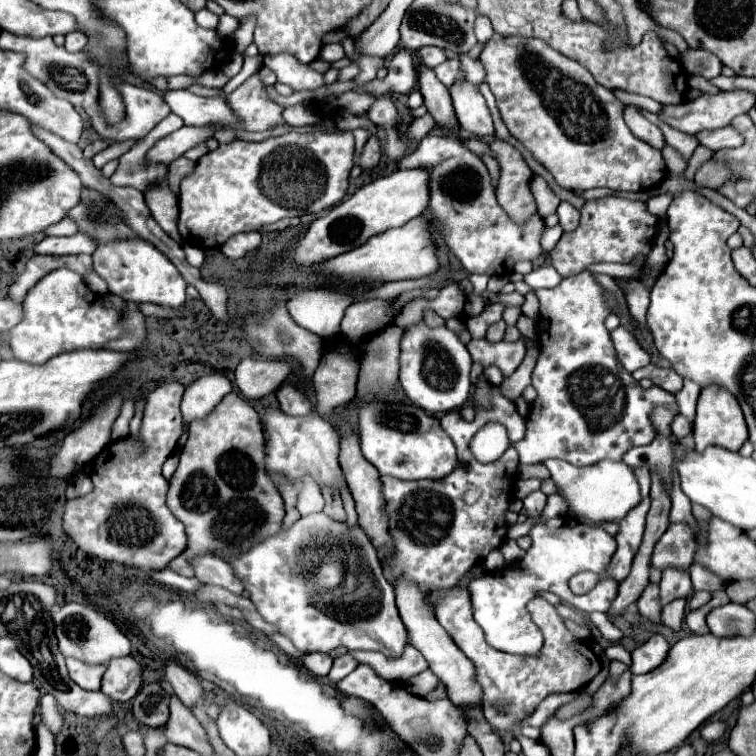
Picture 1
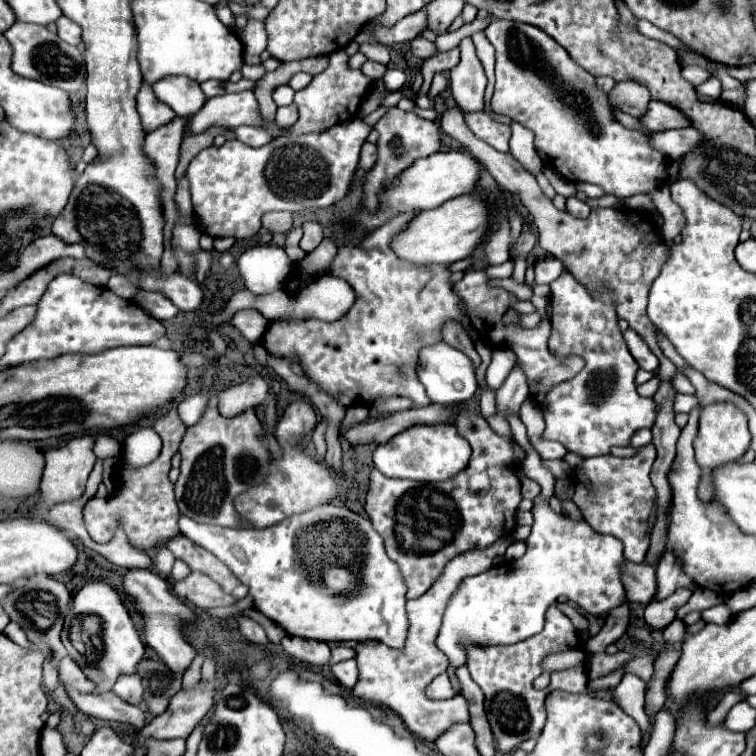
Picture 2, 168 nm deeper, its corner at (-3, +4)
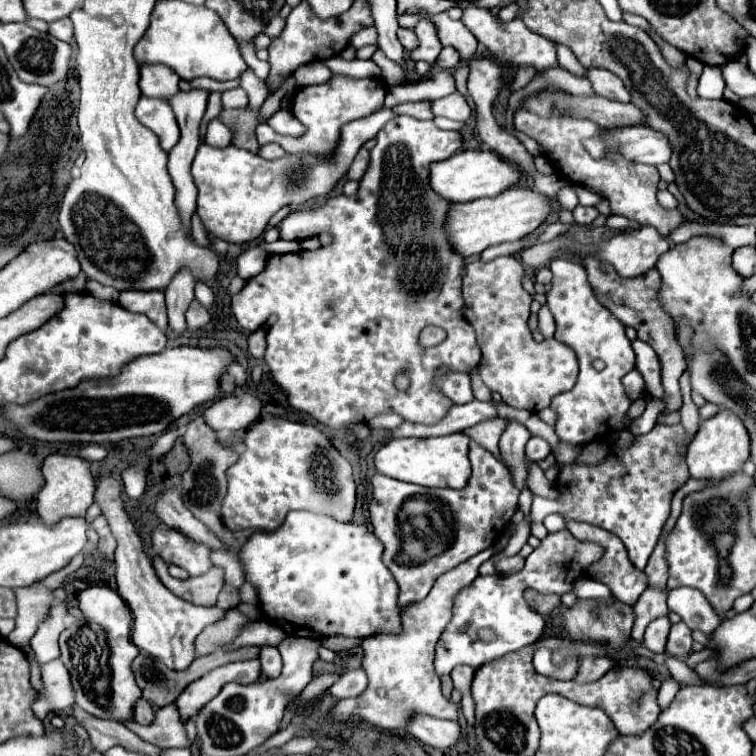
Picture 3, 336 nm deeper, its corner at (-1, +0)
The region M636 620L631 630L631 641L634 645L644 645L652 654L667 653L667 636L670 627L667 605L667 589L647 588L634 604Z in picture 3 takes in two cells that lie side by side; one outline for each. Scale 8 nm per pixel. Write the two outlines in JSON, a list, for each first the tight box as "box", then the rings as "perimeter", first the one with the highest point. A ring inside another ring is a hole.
[{"box":[631,588,671,645],"perimeter":[[[647,588],[642,592],[633,608],[636,620],[631,630],[631,641],[634,645],[640,645],[648,624],[671,612],[667,605],[667,589]]]},{"box":[643,616,673,654],"perimeter":[[[669,616],[658,618],[656,621],[650,622],[646,627],[643,636],[644,648],[647,648],[652,654],[665,654],[667,653],[667,636],[670,627],[673,625],[668,618]]]}]

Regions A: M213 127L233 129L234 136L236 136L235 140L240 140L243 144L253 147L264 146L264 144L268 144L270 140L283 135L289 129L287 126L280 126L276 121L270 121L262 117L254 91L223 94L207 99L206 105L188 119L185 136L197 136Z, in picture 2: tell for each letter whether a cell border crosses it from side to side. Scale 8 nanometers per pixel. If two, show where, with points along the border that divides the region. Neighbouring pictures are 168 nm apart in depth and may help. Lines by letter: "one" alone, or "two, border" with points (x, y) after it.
A: two, border (233, 129), (239, 125), (254, 126), (264, 130), (273, 138)

